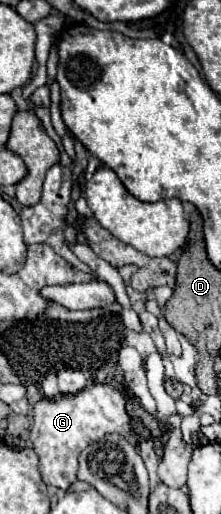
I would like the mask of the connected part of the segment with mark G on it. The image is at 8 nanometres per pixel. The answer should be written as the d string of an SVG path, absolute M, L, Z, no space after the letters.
M95 383L85 387L75 395L57 395L53 399L41 397L33 405L33 429L31 443L39 457L39 473L45 485L53 485L61 491L69 491L71 483L77 479L79 469L79 453L105 437L107 433L119 433L127 439L137 453L141 453L141 445L133 435L131 415L127 411L127 401L121 389L115 383Z

